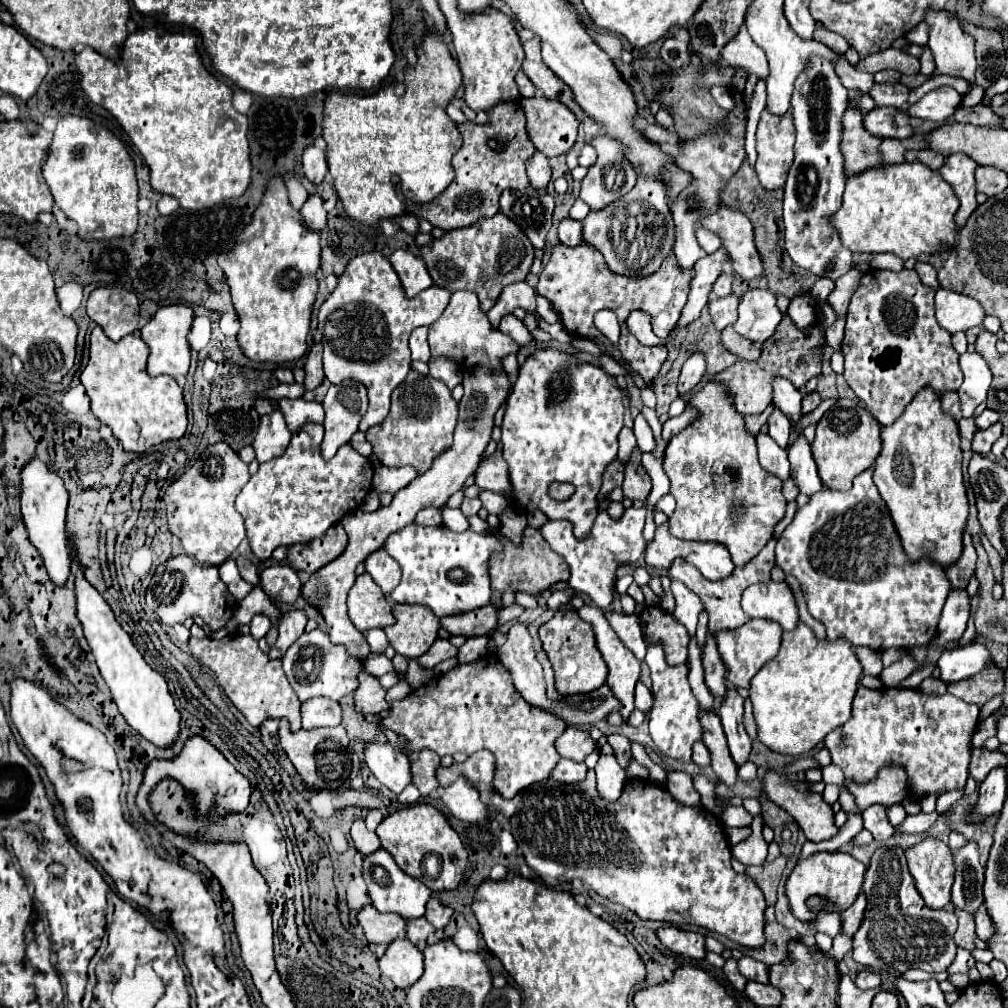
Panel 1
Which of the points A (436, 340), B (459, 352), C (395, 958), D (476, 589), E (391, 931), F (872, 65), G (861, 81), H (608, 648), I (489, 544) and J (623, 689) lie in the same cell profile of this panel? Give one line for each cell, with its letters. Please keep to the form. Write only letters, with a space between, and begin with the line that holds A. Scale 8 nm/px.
A B
C
D I
E
F
G
H J

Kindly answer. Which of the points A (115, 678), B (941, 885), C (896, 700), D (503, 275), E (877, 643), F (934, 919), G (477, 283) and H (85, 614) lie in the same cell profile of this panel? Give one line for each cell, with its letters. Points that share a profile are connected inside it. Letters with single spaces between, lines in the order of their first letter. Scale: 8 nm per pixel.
A H
B
C
D G
E
F

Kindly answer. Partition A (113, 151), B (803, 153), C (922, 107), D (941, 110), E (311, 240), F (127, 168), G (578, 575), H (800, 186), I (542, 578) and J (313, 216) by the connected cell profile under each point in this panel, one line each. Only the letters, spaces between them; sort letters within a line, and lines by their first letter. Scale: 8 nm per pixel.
A F
B H
C D
E
G
I
J

